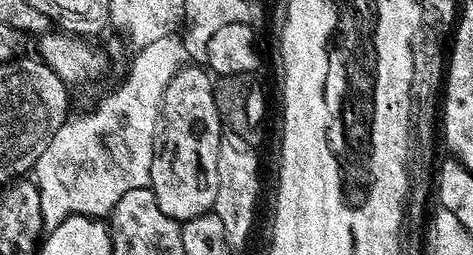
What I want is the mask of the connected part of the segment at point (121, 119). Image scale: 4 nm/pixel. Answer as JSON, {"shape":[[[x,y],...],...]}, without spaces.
{"shape":[[[179,35],[158,38],[135,53],[128,77],[93,112],[69,115],[36,160],[34,183],[42,198],[45,233],[71,216],[107,217],[122,194],[150,185],[160,107],[170,78],[189,63]]]}

